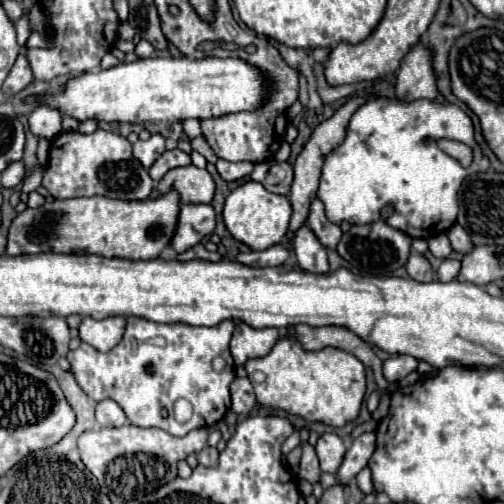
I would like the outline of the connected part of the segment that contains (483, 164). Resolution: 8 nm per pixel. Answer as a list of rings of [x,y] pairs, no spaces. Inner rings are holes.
[[[370,99],[366,101],[350,119],[346,139],[340,147],[334,147],[330,153],[324,155],[324,167],[320,175],[318,199],[326,207],[326,217],[332,223],[348,221],[348,223],[374,223],[380,219],[380,213],[386,205],[392,205],[394,211],[388,217],[390,227],[404,231],[410,237],[428,239],[446,231],[458,215],[458,189],[462,179],[468,171],[452,157],[448,157],[438,145],[438,139],[454,139],[472,147],[474,161],[470,165],[470,173],[486,171],[490,167],[488,159],[482,155],[480,147],[474,141],[474,125],[470,117],[456,105],[438,105],[430,101],[414,101],[414,103],[400,103],[398,99]],[[432,137],[430,145],[424,145],[424,139]]]

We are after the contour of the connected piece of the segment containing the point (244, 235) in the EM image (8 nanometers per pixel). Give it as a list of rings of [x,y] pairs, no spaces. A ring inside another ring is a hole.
[[[246,181],[244,185],[236,187],[226,197],[224,213],[222,213],[224,223],[226,223],[228,231],[232,233],[232,237],[242,241],[244,245],[248,245],[254,251],[264,251],[264,249],[284,241],[286,233],[288,233],[290,215],[292,215],[292,207],[290,207],[288,197],[266,191],[258,181]]]

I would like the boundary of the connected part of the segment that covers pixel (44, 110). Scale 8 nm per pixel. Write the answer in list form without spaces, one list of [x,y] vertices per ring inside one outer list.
[[[40,105],[30,117],[28,117],[28,123],[30,123],[30,131],[38,137],[46,137],[46,139],[52,139],[56,137],[60,131],[62,131],[62,125],[60,125],[60,113],[54,111],[54,107],[46,107],[46,105]]]

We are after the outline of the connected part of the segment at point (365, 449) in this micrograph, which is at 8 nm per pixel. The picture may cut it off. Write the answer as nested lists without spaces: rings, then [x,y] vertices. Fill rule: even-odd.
[[[366,431],[358,439],[354,439],[352,447],[346,451],[344,461],[338,469],[338,483],[342,483],[342,485],[350,483],[368,465],[368,459],[374,453],[374,447],[376,447],[374,431]]]

